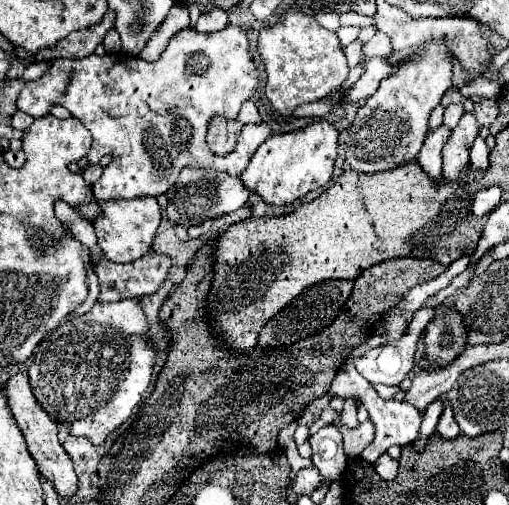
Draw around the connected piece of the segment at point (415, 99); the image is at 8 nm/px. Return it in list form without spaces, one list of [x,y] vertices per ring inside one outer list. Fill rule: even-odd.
[[[437,40],[425,44],[423,54],[403,60],[397,70],[381,82],[373,98],[367,98],[365,106],[357,110],[345,142],[349,166],[357,172],[371,174],[415,160],[429,130],[429,114],[451,86],[451,46],[447,42]]]

